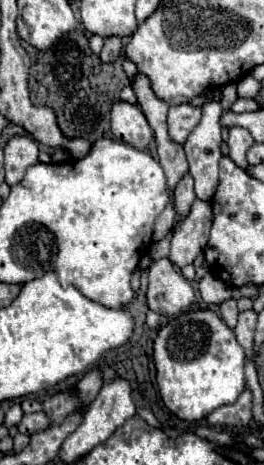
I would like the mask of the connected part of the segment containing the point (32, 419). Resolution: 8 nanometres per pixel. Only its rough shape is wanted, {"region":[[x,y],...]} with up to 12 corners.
{"region":[[44,412],[24,414],[19,432],[31,436],[50,421]]}

